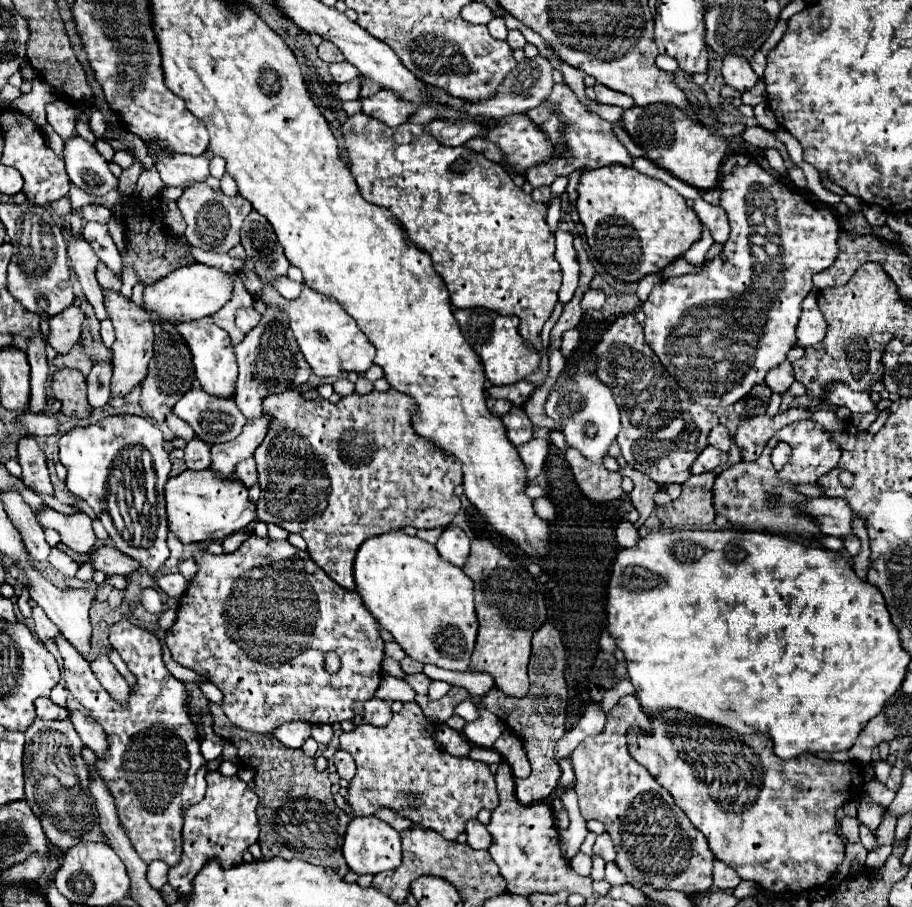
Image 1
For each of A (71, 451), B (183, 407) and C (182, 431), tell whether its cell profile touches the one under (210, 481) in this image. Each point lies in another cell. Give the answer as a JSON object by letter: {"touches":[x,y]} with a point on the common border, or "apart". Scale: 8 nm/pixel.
{"A":{"touches":[165,504]},"B":"apart","C":"apart"}

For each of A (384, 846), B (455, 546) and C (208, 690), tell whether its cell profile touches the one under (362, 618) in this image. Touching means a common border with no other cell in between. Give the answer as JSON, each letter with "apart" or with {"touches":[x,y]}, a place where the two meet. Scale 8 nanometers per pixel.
{"A":"apart","B":"apart","C":{"touches":[218,688]}}

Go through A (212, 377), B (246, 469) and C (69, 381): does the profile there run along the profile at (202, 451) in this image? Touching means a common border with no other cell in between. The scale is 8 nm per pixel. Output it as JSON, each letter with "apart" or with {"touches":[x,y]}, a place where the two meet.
{"A":"apart","B":"apart","C":"apart"}

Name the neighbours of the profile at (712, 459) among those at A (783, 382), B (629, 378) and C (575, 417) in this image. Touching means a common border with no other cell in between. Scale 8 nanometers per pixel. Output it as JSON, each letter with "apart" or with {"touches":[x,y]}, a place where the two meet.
{"A":"apart","B":{"touches":[695,459]},"C":"apart"}

